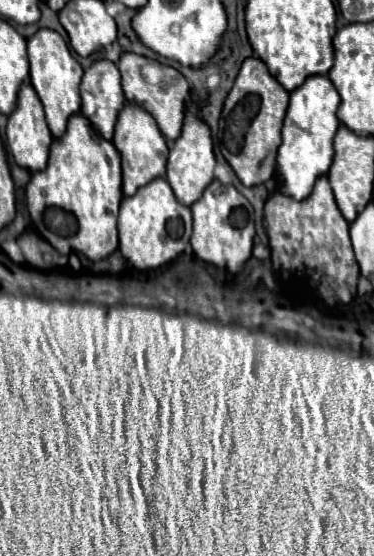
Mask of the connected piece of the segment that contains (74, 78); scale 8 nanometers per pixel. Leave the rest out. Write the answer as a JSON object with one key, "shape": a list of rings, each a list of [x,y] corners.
{"shape":[[[39,29],[31,39],[27,39],[27,53],[29,53],[29,63],[31,63],[31,85],[45,107],[47,125],[53,137],[61,139],[67,127],[67,119],[79,113],[81,109],[79,83],[83,77],[83,69],[71,55],[63,37],[53,29]]]}

